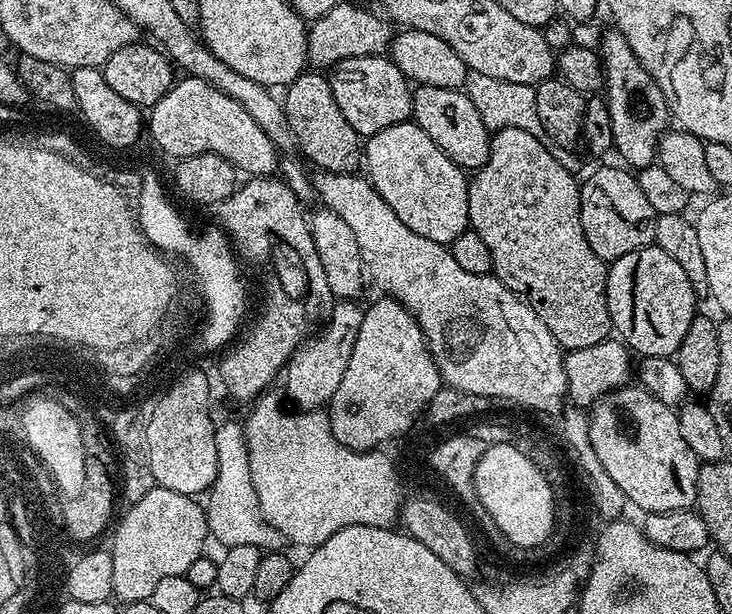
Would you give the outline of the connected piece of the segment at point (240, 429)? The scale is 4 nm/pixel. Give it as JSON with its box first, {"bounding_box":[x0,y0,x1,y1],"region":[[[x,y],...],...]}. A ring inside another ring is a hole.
{"bounding_box":[206,419,281,550],"region":[[[238,419],[215,425],[214,450],[218,450],[218,474],[206,493],[206,515],[211,539],[224,544],[225,549],[249,544],[261,550],[272,550],[281,543],[278,529],[262,514],[258,494],[248,467],[248,439],[243,423]]]}

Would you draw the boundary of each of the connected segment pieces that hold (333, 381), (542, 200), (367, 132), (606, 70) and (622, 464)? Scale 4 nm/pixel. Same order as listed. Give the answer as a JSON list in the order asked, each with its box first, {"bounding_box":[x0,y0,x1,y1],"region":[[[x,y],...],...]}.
[{"bounding_box":[286,299,364,410],"region":[[[355,299],[333,303],[331,314],[319,329],[320,337],[318,332],[315,338],[309,339],[288,361],[286,396],[291,403],[292,400],[296,403],[293,405],[297,409],[320,410],[334,398],[334,390],[338,390],[346,374],[346,366],[350,366],[350,354],[354,354],[354,341],[358,339],[358,326],[362,326],[364,308],[356,303]]]},{"bounding_box":[468,130,613,350],"region":[[[526,130],[493,131],[486,162],[468,180],[468,223],[490,249],[495,276],[531,306],[561,349],[571,350],[594,346],[609,339],[613,331],[608,309],[609,265],[586,242],[580,217],[580,184],[555,154],[545,141],[526,134]]]},{"bounding_box":[327,55,413,138],"region":[[[387,55],[346,58],[332,65],[327,78],[338,110],[342,110],[346,122],[354,126],[361,138],[378,134],[378,130],[386,130],[386,126],[398,126],[412,120],[413,85]]]},{"bounding_box":[598,30,670,169],"region":[[[609,30],[603,33],[598,53],[603,64],[604,84],[602,95],[608,101],[612,123],[612,148],[621,156],[629,169],[649,168],[656,160],[656,146],[660,137],[670,128],[668,103],[658,82],[642,66],[630,50],[630,42],[622,33]]]},{"bounding_box":[588,386,701,514],"region":[[[642,386],[632,387],[615,388],[592,405],[588,418],[590,446],[631,507],[641,508],[644,514],[692,508],[701,461],[678,430],[677,409],[666,406]]]}]

